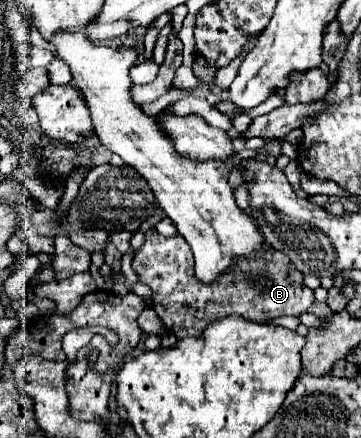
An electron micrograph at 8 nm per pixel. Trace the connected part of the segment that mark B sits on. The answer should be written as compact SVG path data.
M150 229L150 231L146 231L146 241L144 241L142 249L136 251L136 255L134 255L132 267L140 275L140 281L146 283L154 291L154 311L162 319L164 327L168 331L172 331L178 339L184 339L190 335L198 337L212 321L228 317L228 315L240 315L254 323L266 323L268 319L274 319L280 315L296 315L298 317L300 313L308 311L310 305L314 303L314 293L302 285L300 271L296 271L296 267L290 263L290 259L286 259L286 255L282 255L280 251L274 251L274 249L266 249L266 255L254 255L254 259L244 259L244 261L236 259L234 267L232 267L234 271L230 269L226 275L220 275L214 283L204 285L204 283L198 283L198 279L194 275L194 257L192 257L188 243L184 241L184 237L182 235L164 237L156 229Z

